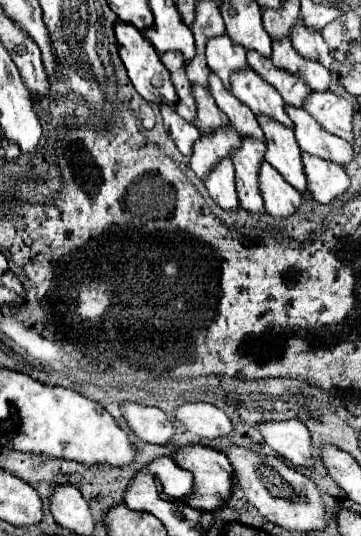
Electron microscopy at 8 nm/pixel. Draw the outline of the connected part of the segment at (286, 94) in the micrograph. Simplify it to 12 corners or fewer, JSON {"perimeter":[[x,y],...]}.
{"perimeter":[[255,51],[247,63],[281,93],[285,103],[303,107],[311,91],[289,71],[273,67]]}

